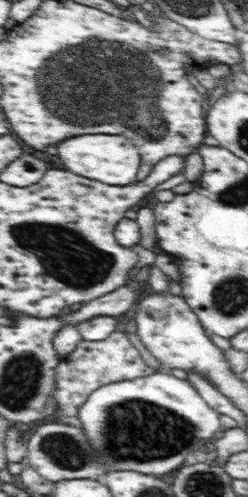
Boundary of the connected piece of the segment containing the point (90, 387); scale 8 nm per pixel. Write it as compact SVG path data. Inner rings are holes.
M117 329L104 340L82 340L70 354L60 360L55 368L56 388L52 392L52 396L58 400L56 406L58 406L61 422L81 428L81 422L77 420L76 410L84 404L93 390L110 384L110 382L132 380L133 378L148 376L148 374L154 374L154 368L146 366L140 353L138 353L138 349L132 346L129 338L126 338L124 330Z

